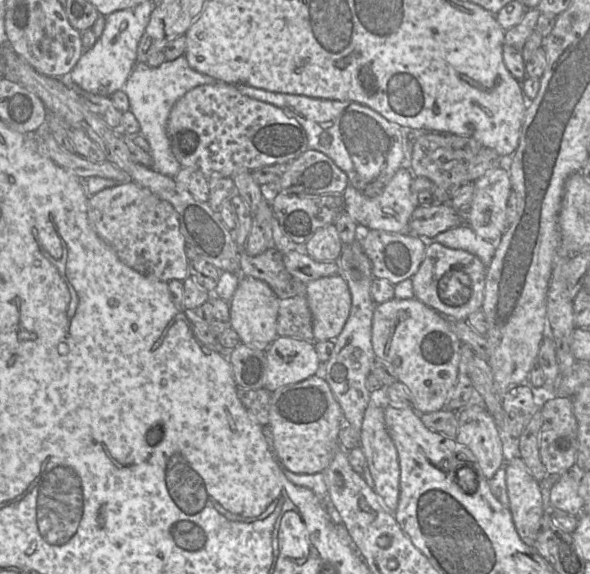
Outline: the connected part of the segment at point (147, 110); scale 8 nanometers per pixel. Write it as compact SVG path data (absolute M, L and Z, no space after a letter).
M185 55L173 61L165 61L160 66L151 68L146 63L136 64L129 75L123 92L130 103L130 111L140 124L140 133L150 145L153 159L151 169L163 175L174 177L181 169L175 158L167 135L167 121L174 104L191 89L204 84L216 84L215 78L192 69Z

